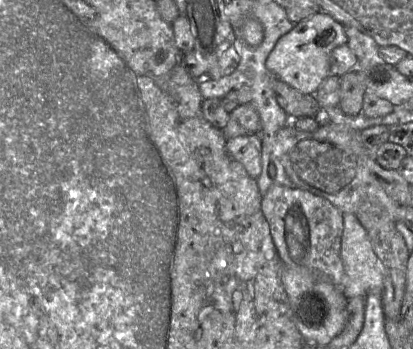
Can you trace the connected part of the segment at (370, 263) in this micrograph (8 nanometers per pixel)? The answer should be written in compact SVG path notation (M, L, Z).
M343 214L344 229L342 235L341 258L345 271L343 293L347 299L366 296L372 290L381 290L383 294L385 268L375 253L366 229L356 214Z

